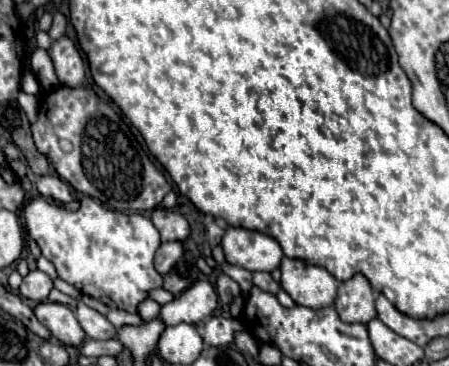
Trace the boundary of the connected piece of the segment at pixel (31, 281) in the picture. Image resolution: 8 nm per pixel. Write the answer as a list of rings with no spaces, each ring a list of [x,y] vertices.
[[[33,270],[23,278],[18,291],[24,298],[35,300],[35,302],[45,302],[51,288],[53,288],[53,280],[45,272]]]

